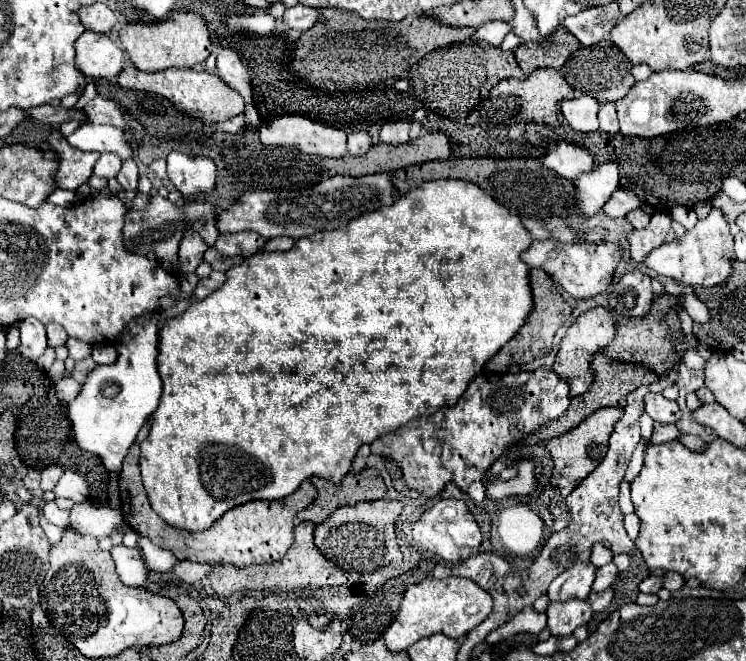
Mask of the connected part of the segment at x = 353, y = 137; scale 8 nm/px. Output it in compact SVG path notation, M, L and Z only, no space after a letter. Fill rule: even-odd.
M352 131L348 135L348 153L350 155L364 155L372 147L372 137L368 131Z

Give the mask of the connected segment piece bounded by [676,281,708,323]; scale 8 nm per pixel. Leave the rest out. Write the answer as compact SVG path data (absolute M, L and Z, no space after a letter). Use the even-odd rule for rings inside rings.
M676 281L676 284L682 289L680 297L682 297L682 301L684 301L684 307L686 311L688 311L688 315L690 315L694 321L698 321L698 323L708 321L708 309L706 309L706 305L692 293L692 287L679 281Z

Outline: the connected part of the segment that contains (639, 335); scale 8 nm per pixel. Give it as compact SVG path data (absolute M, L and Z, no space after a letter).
M662 295L656 297L652 303L652 311L648 311L648 315L644 317L636 317L636 319L624 319L618 317L616 319L616 337L614 341L602 351L602 355L608 355L614 361L626 361L626 363L642 363L646 367L650 367L650 371L654 371L656 375L666 375L668 371L676 369L678 365L678 357L674 355L674 347L666 345L666 329L674 323L672 319L676 319L674 315L674 303L678 297L672 295Z

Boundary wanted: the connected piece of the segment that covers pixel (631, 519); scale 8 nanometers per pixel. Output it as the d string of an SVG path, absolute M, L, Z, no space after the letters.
M630 513L624 517L624 523L626 523L626 531L630 535L630 539L634 541L638 537L638 531L640 531L640 519L636 513Z

